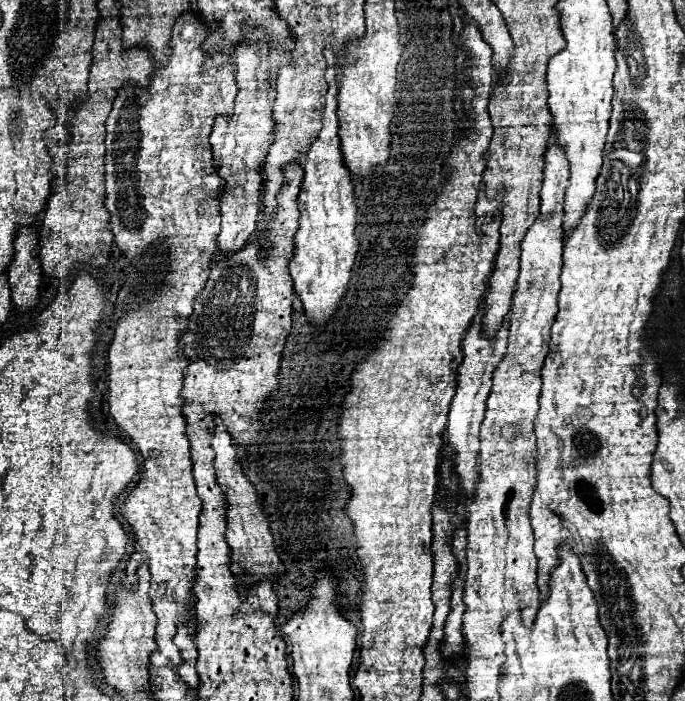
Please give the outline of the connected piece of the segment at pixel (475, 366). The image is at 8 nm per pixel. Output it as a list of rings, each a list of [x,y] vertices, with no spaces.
[[[484,309],[478,311],[478,315],[472,321],[472,327],[468,329],[468,333],[464,335],[462,341],[462,353],[464,359],[458,367],[458,387],[456,387],[456,395],[452,399],[450,405],[450,413],[448,413],[448,427],[446,427],[446,447],[450,447],[450,451],[456,453],[456,461],[454,461],[454,473],[460,479],[462,491],[466,493],[466,497],[472,497],[474,493],[474,483],[476,483],[476,459],[478,459],[478,451],[480,451],[480,439],[478,439],[478,431],[480,431],[480,423],[484,419],[484,411],[486,411],[486,399],[492,387],[492,371],[496,369],[498,361],[502,359],[504,351],[506,351],[506,329],[508,329],[508,319],[504,319],[502,329],[498,331],[498,335],[488,341],[480,335],[480,319],[484,315]]]

